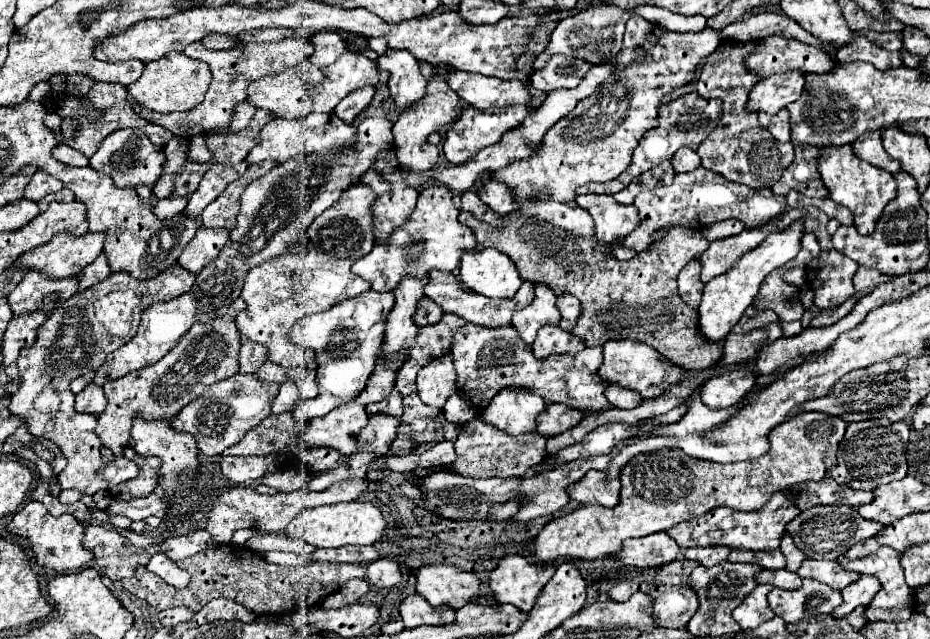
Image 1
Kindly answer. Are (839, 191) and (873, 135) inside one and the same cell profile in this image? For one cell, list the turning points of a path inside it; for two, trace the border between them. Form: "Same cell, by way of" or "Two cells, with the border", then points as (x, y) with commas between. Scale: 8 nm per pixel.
Two cells, with the border (852, 145), (854, 154), (858, 158), (872, 163), (872, 166), (887, 170), (894, 175)

